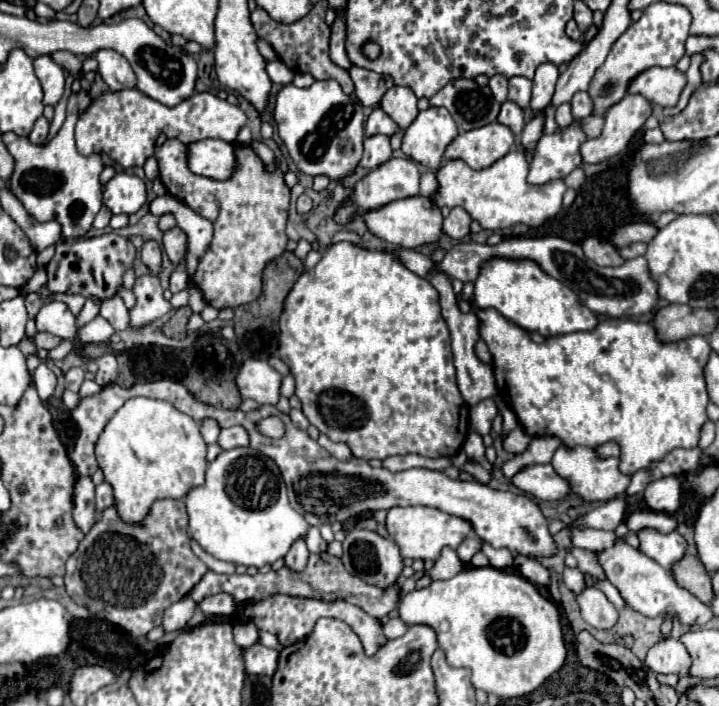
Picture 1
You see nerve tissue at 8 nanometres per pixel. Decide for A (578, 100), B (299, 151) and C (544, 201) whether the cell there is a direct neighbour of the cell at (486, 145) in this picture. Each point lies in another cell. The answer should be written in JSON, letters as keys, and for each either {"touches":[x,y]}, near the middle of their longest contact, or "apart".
{"A":"apart","B":"apart","C":{"touches":[480,168]}}

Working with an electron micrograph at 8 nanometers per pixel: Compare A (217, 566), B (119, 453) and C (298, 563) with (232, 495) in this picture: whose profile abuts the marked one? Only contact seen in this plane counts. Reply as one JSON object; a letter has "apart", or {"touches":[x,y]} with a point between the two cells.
{"A":{"touches":[212,554]},"B":{"touches":[198,486]},"C":{"touches":[291,545]}}

